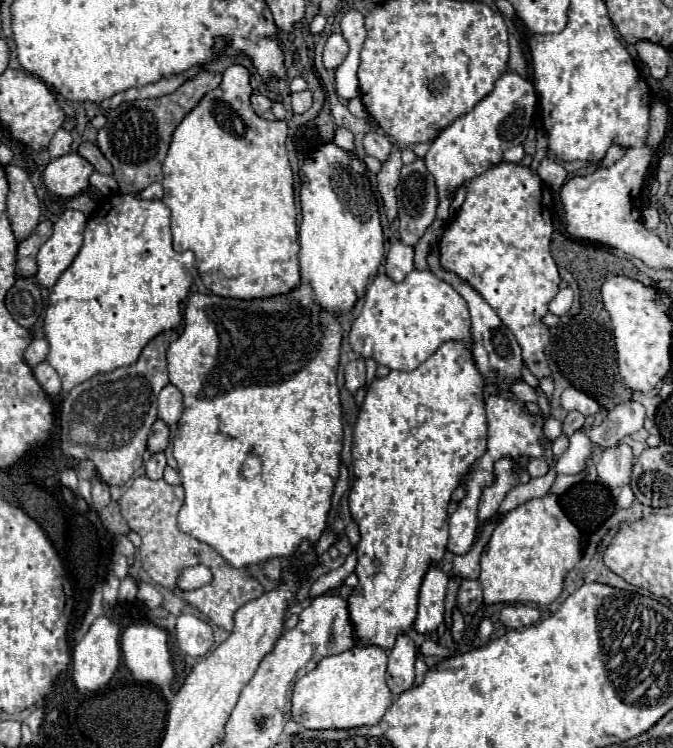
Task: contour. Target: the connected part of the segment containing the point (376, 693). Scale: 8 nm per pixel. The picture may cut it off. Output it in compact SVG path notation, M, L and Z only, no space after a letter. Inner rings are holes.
M355 645L349 651L321 659L293 689L293 721L305 729L353 729L377 725L393 703L385 681L387 655L377 645Z

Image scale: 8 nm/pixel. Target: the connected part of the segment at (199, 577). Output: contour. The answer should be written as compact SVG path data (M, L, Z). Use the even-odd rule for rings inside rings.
M197 565L197 567L189 567L183 571L183 575L179 577L179 587L183 591L191 591L191 589L207 585L209 581L211 581L211 571L203 565Z

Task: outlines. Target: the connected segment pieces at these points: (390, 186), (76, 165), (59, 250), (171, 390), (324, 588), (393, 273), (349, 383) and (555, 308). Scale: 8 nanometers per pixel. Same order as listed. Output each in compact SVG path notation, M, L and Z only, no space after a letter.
M393 143L393 151L387 157L387 161L383 161L381 171L377 173L377 183L379 183L379 193L385 201L385 213L389 217L389 221L393 221L397 217L397 201L395 201L395 187L399 183L399 171L401 171L403 163L401 163L401 147L397 143Z
M67 153L49 161L43 171L43 181L49 193L59 197L75 197L89 187L93 165L77 153Z
M67 209L55 223L53 235L41 245L37 253L37 281L41 287L51 289L59 275L73 263L83 245L87 217L81 211Z
M167 383L167 385L161 389L157 401L159 401L159 417L161 417L167 425L177 423L179 417L181 417L181 411L183 411L183 395L181 395L181 391L179 391L175 385Z
M351 553L351 555L347 557L347 561L345 561L339 569L321 575L321 577L311 585L311 589L309 589L309 597L311 597L311 599L313 599L313 597L319 597L319 595L327 593L329 589L335 589L335 587L343 585L345 577L353 573L355 565L357 565L357 557L355 557L355 553Z
M395 241L385 259L385 271L393 281L401 281L413 271L413 247L401 241Z
M355 359L345 367L345 387L349 393L355 393L365 385L365 361Z
M565 287L565 289L559 289L557 295L549 301L549 311L555 313L555 315L563 315L571 309L571 303L573 303L573 291L571 287Z

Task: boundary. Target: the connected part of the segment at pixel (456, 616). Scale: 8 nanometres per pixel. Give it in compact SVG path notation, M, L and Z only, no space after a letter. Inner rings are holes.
M453 611L453 627L451 627L451 635L453 635L453 641L455 643L459 643L461 639L463 639L463 615L461 615L461 611Z

